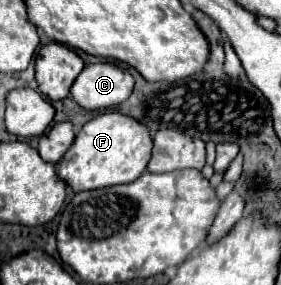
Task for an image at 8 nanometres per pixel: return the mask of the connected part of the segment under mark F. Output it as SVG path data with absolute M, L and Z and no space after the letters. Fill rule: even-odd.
M106 112L98 114L96 118L88 120L82 126L68 152L56 164L56 170L58 178L62 178L62 182L66 182L72 192L96 190L134 182L146 170L150 154L152 154L152 136L150 130L146 130L146 126L124 114Z

